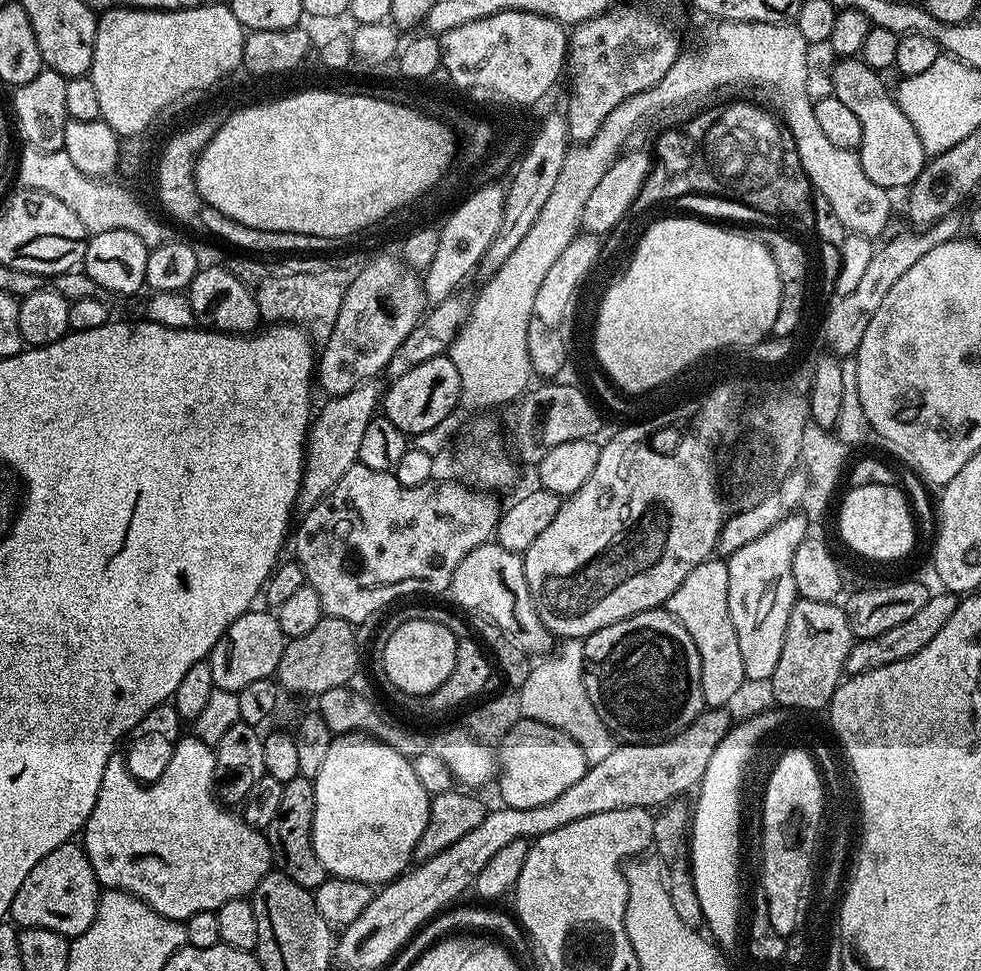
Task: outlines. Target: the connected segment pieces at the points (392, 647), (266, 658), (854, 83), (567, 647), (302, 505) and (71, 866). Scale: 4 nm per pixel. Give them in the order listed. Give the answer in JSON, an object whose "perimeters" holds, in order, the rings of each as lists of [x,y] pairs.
{"perimeters":[[[[411,620],[399,624],[385,644],[383,668],[390,682],[410,696],[429,696],[454,670],[457,633],[433,620]]],[[[256,611],[243,612],[212,647],[210,663],[217,688],[238,693],[250,686],[250,682],[275,677],[276,667],[284,653],[286,637],[271,611]]],[[[840,58],[835,61],[837,64],[832,68],[832,88],[831,95],[838,98],[838,102],[843,102],[853,114],[858,114],[858,122],[862,122],[862,142],[858,149],[858,155],[862,162],[862,170],[866,170],[866,178],[874,182],[880,188],[895,190],[907,190],[912,183],[922,174],[926,163],[926,153],[922,142],[918,138],[918,130],[902,114],[898,106],[895,95],[884,85],[884,76],[876,72],[870,66],[866,66],[859,58]]],[[[561,639],[555,650],[532,664],[526,682],[518,689],[518,693],[523,719],[540,720],[570,734],[570,738],[574,738],[574,742],[582,746],[589,764],[602,762],[602,758],[610,754],[610,750],[614,747],[613,734],[594,710],[590,694],[586,694],[583,639]]],[[[376,382],[362,384],[350,390],[350,394],[342,394],[325,399],[313,415],[308,430],[306,451],[304,453],[304,473],[300,483],[300,493],[296,499],[296,508],[301,513],[309,512],[322,498],[328,495],[338,478],[350,470],[350,466],[360,458],[362,433],[370,426],[372,417],[377,415],[378,405],[382,400],[382,388]]],[[[61,842],[50,854],[39,857],[34,870],[26,874],[26,882],[18,886],[10,916],[20,928],[45,928],[75,938],[94,922],[102,889],[83,847],[72,843]]]]}

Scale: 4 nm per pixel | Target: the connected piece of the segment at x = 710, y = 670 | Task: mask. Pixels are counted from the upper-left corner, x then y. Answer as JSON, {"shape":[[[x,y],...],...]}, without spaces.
{"shape":[[[709,558],[698,566],[694,566],[694,570],[690,570],[690,574],[686,574],[682,586],[678,586],[678,590],[674,590],[674,594],[670,594],[666,605],[666,611],[684,627],[686,634],[690,634],[690,638],[694,638],[694,646],[698,650],[700,669],[702,670],[700,679],[702,698],[705,705],[712,710],[720,710],[728,706],[724,704],[730,703],[739,694],[740,687],[745,687],[746,684],[742,670],[742,653],[738,647],[738,634],[734,630],[734,622],[730,618],[729,582],[730,574],[727,563],[720,558]]]}

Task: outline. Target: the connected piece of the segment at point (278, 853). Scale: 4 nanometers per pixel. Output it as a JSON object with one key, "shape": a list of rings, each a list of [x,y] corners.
{"shape":[[[295,776],[282,786],[282,802],[278,806],[278,814],[274,814],[274,822],[266,829],[268,845],[272,851],[275,867],[286,878],[298,882],[298,886],[314,890],[328,879],[329,874],[318,862],[318,854],[314,854],[312,845],[312,823],[314,822],[314,780],[311,776]]]}

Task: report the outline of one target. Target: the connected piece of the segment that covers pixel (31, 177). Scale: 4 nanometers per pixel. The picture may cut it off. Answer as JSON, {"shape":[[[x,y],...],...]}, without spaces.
{"shape":[[[25,147],[23,149],[24,153],[19,153],[18,162],[20,158],[20,185],[21,189],[30,191],[30,192],[45,192],[46,194],[54,194],[54,198],[58,198],[58,202],[66,202],[66,206],[70,206],[70,210],[74,210],[74,214],[78,214],[78,219],[81,220],[82,226],[86,226],[86,230],[89,234],[95,234],[98,232],[104,231],[112,231],[112,230],[128,230],[129,232],[136,234],[138,238],[145,243],[145,246],[148,247],[149,250],[157,248],[159,244],[164,243],[166,239],[166,233],[164,233],[164,224],[159,220],[158,217],[155,216],[154,213],[151,212],[150,209],[147,208],[146,205],[143,204],[142,201],[139,200],[138,197],[135,196],[132,192],[127,192],[125,185],[123,183],[117,182],[118,184],[108,184],[112,182],[105,182],[103,179],[87,176],[86,174],[82,174],[82,170],[78,170],[78,166],[74,166],[74,162],[70,162],[70,154],[66,154],[63,152],[39,152],[38,150],[34,150],[30,147]]]}

